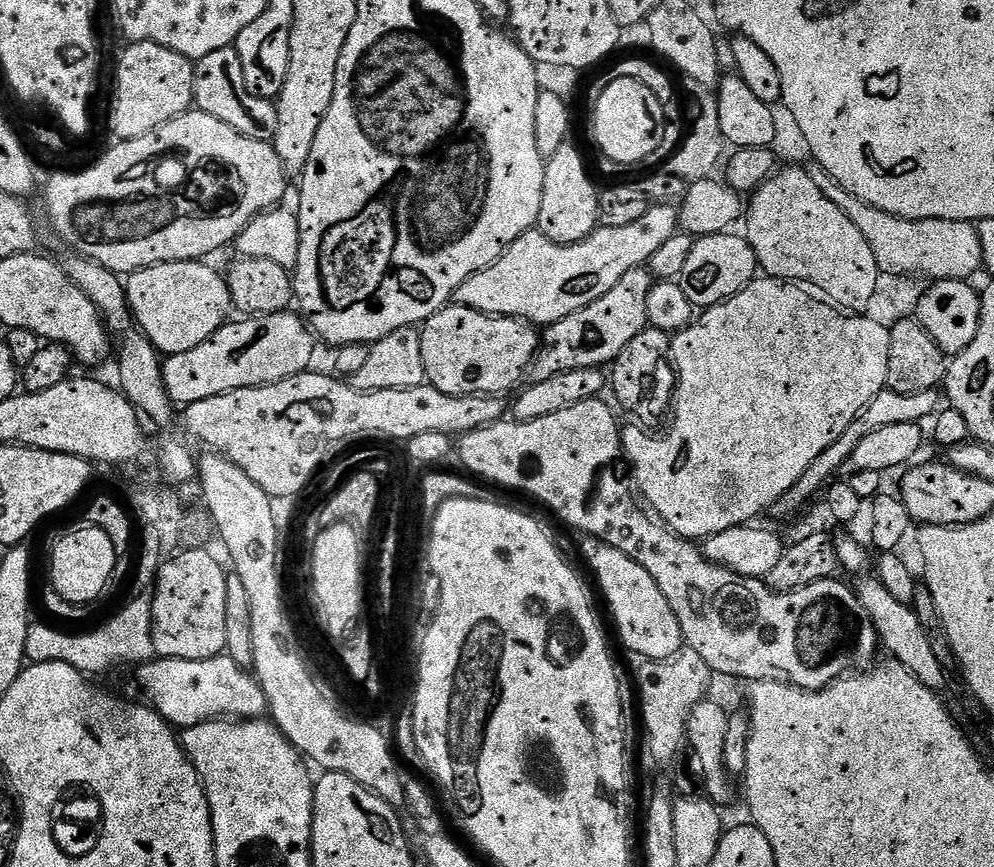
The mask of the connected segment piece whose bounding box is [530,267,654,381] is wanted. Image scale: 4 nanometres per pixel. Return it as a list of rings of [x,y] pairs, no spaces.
[[[647,267],[635,268],[622,274],[618,286],[614,286],[614,290],[606,290],[606,294],[598,298],[598,302],[590,302],[590,306],[547,325],[536,349],[536,357],[532,360],[531,379],[545,380],[554,378],[554,374],[559,372],[579,368],[604,368],[615,362],[622,350],[649,327],[646,298],[653,283],[654,277]]]

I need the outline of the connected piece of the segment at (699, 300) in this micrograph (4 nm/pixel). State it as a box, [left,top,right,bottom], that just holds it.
[678,235,758,309]

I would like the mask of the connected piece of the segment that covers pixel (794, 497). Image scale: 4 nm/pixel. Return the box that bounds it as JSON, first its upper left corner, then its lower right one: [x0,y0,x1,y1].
[774,390,937,516]

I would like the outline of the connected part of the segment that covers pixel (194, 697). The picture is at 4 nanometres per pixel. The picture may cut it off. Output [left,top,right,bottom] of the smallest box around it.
[135,654,268,730]

